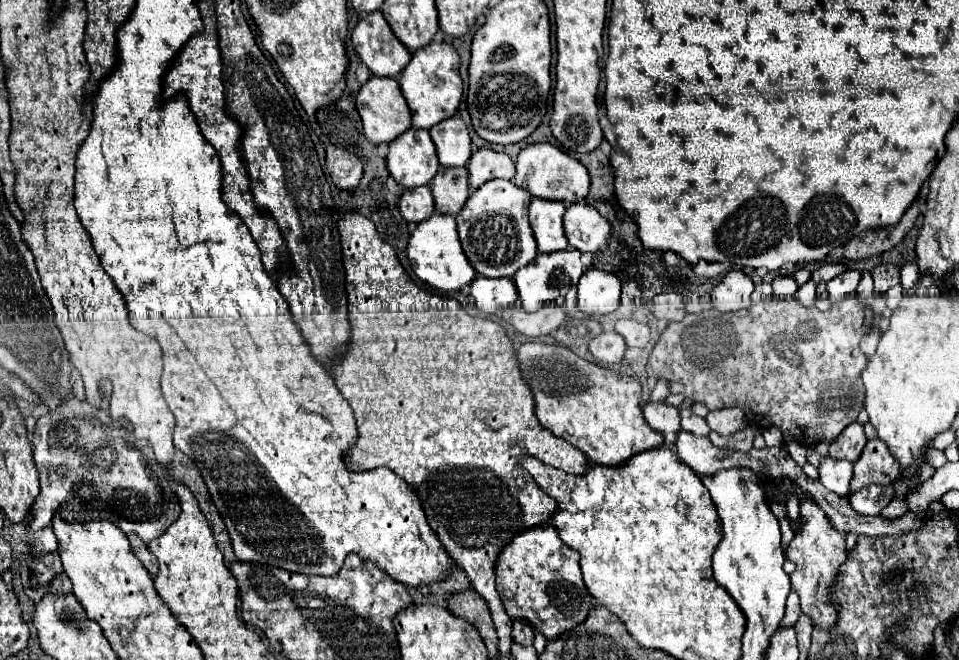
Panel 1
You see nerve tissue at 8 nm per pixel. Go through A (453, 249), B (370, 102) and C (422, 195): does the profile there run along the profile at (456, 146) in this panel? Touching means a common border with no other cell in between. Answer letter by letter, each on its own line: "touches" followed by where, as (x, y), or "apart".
A: apart
B: apart
C: apart

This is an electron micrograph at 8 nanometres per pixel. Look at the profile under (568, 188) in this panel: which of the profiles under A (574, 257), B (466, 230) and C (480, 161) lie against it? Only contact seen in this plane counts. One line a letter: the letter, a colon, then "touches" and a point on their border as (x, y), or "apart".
A: apart
B: touches (523, 188)
C: touches (515, 169)

